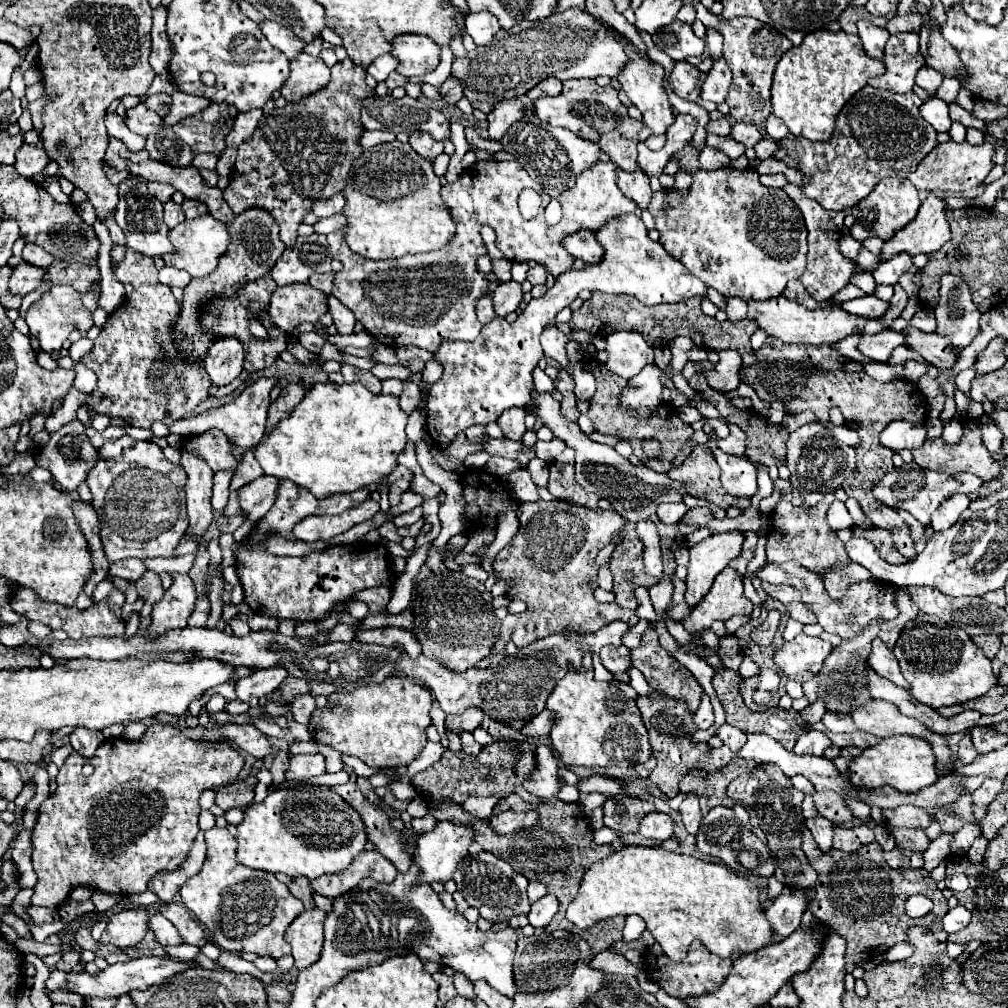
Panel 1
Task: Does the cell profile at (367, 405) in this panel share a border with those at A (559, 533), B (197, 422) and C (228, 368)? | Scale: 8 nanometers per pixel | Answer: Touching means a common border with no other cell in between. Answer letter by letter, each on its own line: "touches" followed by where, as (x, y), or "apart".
A: apart
B: touches (260, 440)
C: apart

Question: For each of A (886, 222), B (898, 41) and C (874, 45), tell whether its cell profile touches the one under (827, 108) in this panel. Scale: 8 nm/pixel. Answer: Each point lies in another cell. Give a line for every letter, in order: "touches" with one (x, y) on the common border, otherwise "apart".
A: apart
B: touches (879, 75)
C: touches (864, 50)

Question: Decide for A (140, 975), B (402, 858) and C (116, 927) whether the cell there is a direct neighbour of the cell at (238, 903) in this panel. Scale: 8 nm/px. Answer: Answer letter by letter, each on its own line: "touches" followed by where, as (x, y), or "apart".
A: apart
B: apart
C: apart

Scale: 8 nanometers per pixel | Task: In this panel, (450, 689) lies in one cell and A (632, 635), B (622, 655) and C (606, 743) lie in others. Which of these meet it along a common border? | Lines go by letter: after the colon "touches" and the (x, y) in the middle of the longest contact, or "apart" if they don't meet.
A: touches (624, 634)
B: touches (609, 644)
C: touches (555, 683)

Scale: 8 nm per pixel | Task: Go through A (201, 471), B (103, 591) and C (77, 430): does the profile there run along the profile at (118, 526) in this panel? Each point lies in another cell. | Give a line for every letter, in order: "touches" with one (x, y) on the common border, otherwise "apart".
A: touches (185, 497)
B: apart
C: touches (92, 466)

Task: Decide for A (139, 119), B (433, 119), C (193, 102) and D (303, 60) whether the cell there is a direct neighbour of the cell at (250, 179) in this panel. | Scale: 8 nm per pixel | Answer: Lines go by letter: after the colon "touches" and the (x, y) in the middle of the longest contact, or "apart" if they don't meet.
A: apart
B: touches (360, 112)
C: apart
D: touches (313, 91)

